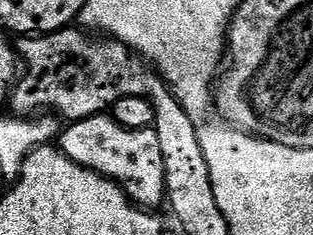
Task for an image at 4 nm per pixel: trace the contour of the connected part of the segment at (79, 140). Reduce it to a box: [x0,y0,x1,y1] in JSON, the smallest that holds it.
[59,112,166,208]

